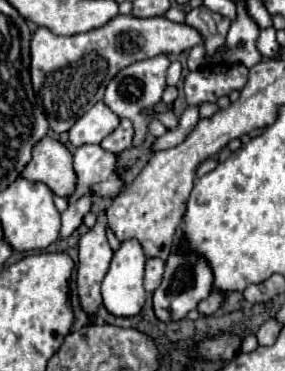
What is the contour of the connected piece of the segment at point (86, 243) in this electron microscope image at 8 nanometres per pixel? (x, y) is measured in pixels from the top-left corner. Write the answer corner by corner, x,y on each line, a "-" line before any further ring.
105,212
97,214
95,226
79,240
79,270
77,270
77,292
83,310
93,316
103,304
99,286
109,270
113,250
107,242
107,220

